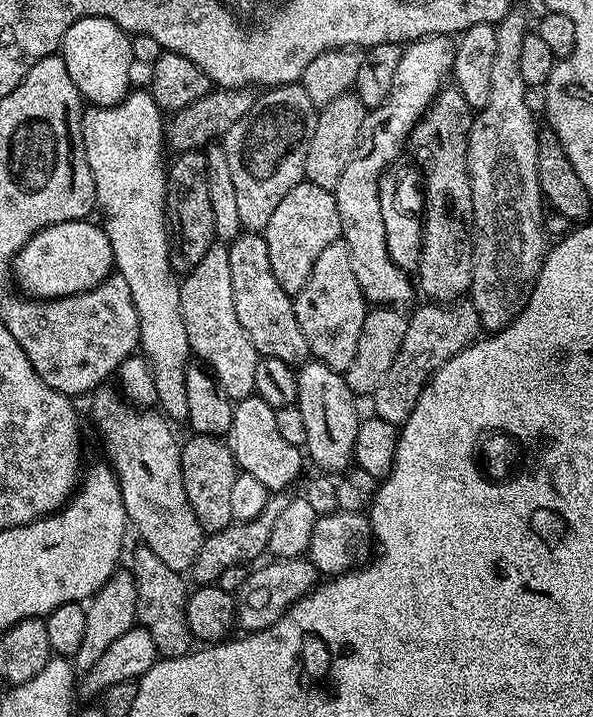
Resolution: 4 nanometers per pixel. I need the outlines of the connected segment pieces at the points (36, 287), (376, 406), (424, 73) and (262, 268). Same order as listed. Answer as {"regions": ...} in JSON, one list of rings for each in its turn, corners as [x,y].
{"regions":[[[[88,218],[71,220],[35,232],[11,261],[15,287],[29,298],[60,300],[78,292],[89,292],[113,275],[110,238],[99,223],[92,222]]],[[[463,300],[454,304],[424,302],[416,313],[408,316],[406,338],[402,338],[402,346],[394,358],[394,366],[386,370],[382,386],[378,386],[378,390],[371,397],[371,411],[386,422],[403,426],[410,418],[433,372],[450,362],[454,354],[458,354],[463,348],[469,348],[481,332],[480,319],[471,301]]],[[[425,36],[423,40],[413,40],[403,49],[398,70],[395,71],[393,88],[381,105],[371,109],[362,122],[362,130],[356,139],[356,149],[346,162],[346,170],[342,170],[342,178],[338,178],[338,186],[334,190],[338,202],[338,218],[340,219],[340,234],[350,250],[350,266],[354,266],[354,278],[358,278],[358,286],[362,290],[365,301],[372,306],[404,306],[412,296],[414,284],[409,273],[403,272],[390,258],[386,250],[386,226],[382,226],[382,206],[378,198],[380,175],[397,163],[396,156],[405,151],[408,138],[416,123],[423,118],[433,98],[445,87],[452,71],[454,62],[454,44],[447,36]]],[[[241,231],[240,235],[232,237],[228,253],[234,314],[238,314],[238,322],[242,322],[254,350],[261,356],[279,358],[293,366],[308,363],[310,353],[306,334],[302,334],[302,326],[298,326],[293,297],[282,290],[282,286],[278,286],[278,278],[274,278],[274,270],[270,267],[270,250],[266,250],[263,235],[260,232]]]]}

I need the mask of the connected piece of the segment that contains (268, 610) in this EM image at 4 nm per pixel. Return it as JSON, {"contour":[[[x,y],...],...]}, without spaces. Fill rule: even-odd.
{"contour":[[[307,558],[294,560],[269,559],[269,564],[261,563],[261,568],[253,567],[248,573],[246,582],[234,594],[236,601],[236,618],[234,621],[241,633],[260,632],[269,628],[294,602],[308,595],[318,583],[316,567]],[[256,568],[256,569],[255,569]]]}

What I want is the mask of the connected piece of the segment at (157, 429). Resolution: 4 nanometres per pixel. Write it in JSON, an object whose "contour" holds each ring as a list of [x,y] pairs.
{"contour":[[[115,391],[99,392],[91,397],[92,420],[96,423],[97,430],[104,435],[104,448],[108,451],[106,460],[120,482],[122,502],[131,527],[136,527],[137,534],[144,539],[141,540],[143,547],[154,550],[154,554],[158,554],[158,558],[162,558],[162,562],[166,562],[170,570],[181,574],[187,573],[192,567],[193,554],[204,544],[206,533],[202,530],[202,526],[198,526],[194,510],[190,510],[190,502],[186,498],[186,486],[182,486],[181,441],[179,439],[176,441],[176,436],[172,433],[173,425],[159,411],[141,410],[139,407],[122,402]]]}

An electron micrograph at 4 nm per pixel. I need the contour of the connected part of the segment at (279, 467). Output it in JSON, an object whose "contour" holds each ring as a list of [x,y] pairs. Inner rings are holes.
{"contour":[[[254,394],[235,401],[226,443],[234,454],[237,469],[258,478],[258,482],[262,482],[262,486],[266,486],[272,494],[285,491],[289,487],[287,484],[306,465],[305,453],[297,445],[286,442],[279,433],[276,409]]]}

